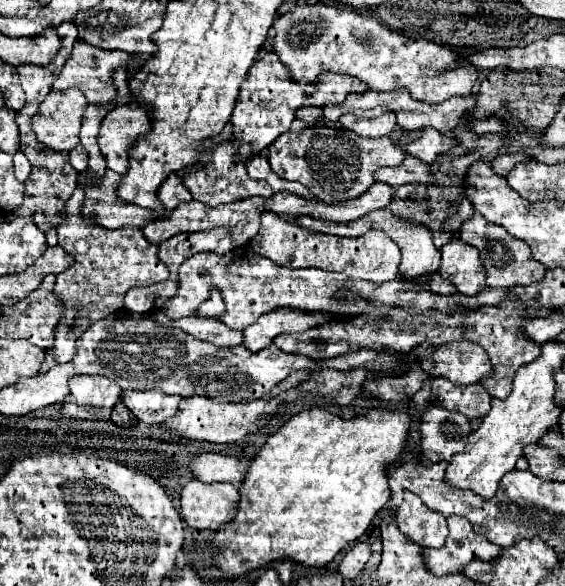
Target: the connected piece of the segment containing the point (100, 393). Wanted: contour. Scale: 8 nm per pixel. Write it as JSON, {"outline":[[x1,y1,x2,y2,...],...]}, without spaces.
{"outline":[[75,375,69,379,69,389,79,403,103,405,107,411,115,407,121,393,121,387,103,375]]}

